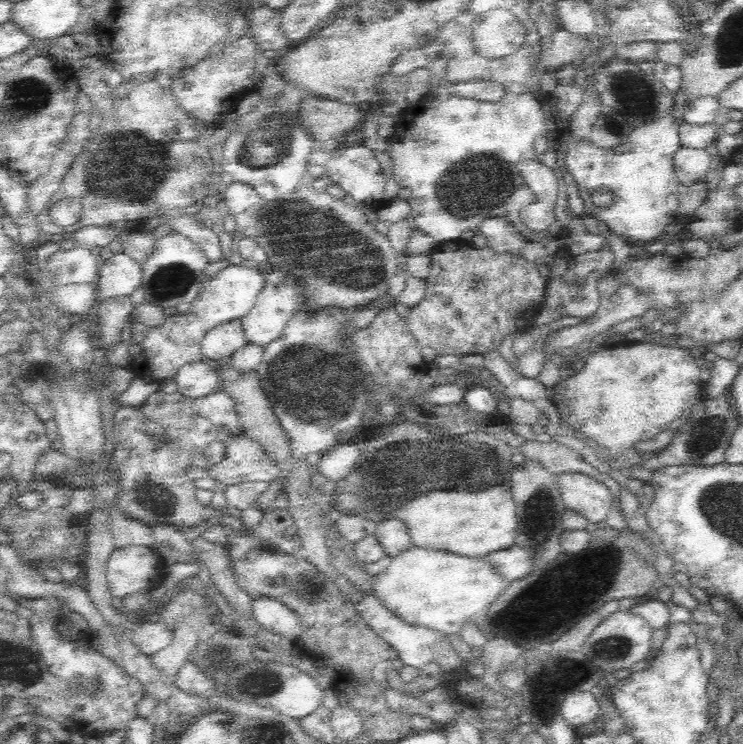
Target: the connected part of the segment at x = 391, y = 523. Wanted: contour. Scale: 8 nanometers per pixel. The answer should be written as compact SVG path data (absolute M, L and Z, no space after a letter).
M396 518L378 522L374 536L380 542L380 546L384 548L384 554L392 556L392 558L396 558L398 554L402 554L404 550L414 546L412 538L410 538L410 530L406 528L406 524L402 520L396 520Z

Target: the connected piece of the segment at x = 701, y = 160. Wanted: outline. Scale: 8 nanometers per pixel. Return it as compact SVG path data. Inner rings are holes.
M680 148L674 156L674 174L682 186L692 186L706 180L710 168L710 150L704 148Z

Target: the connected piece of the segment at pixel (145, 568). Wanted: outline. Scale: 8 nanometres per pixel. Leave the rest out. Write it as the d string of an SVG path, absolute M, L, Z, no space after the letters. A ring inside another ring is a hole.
M126 546L114 550L106 570L110 596L124 598L150 590L152 578L158 578L158 568L160 556L154 548Z

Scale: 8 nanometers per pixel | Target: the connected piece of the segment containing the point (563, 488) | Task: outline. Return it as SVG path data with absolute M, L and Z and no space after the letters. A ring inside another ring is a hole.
M560 474L558 492L568 510L582 514L590 526L606 520L614 508L614 498L606 484L586 474Z

